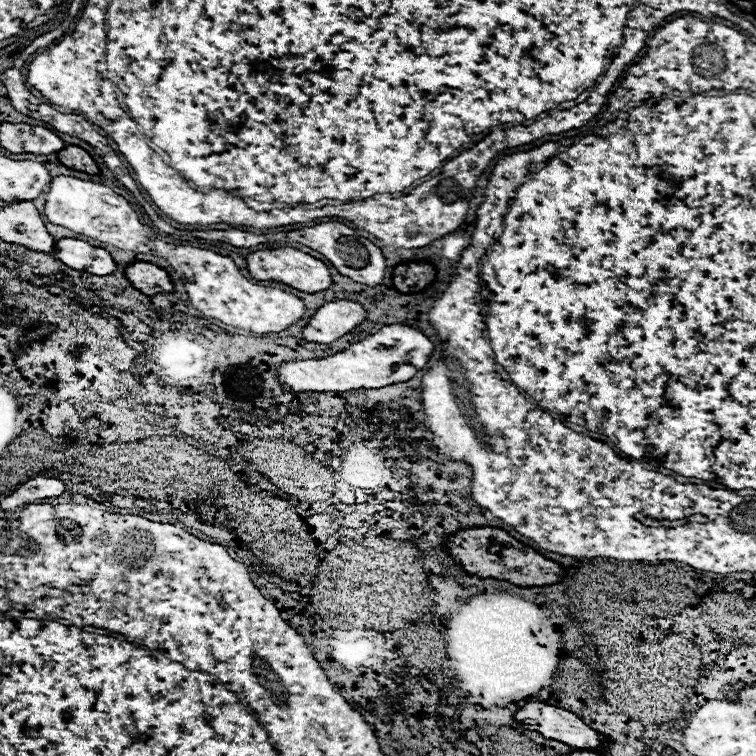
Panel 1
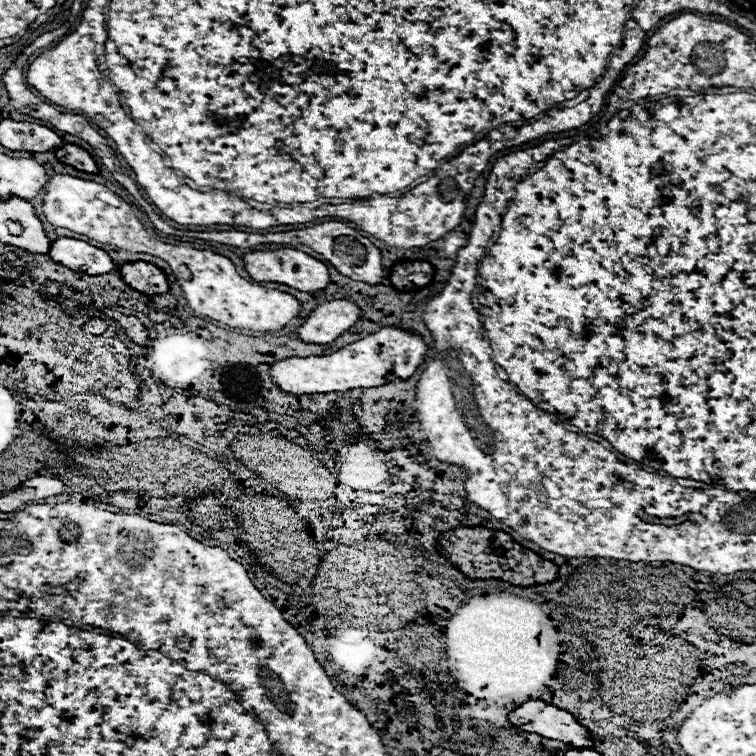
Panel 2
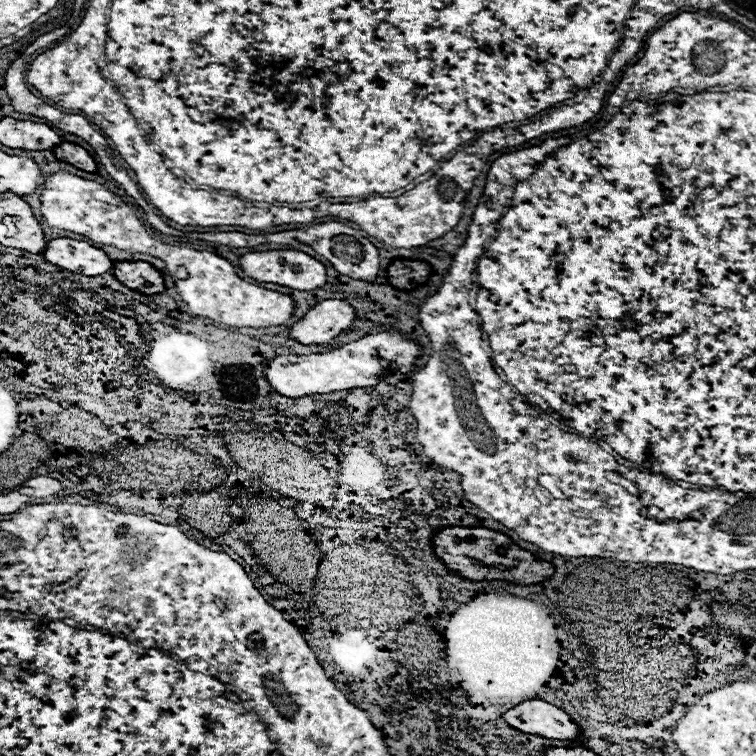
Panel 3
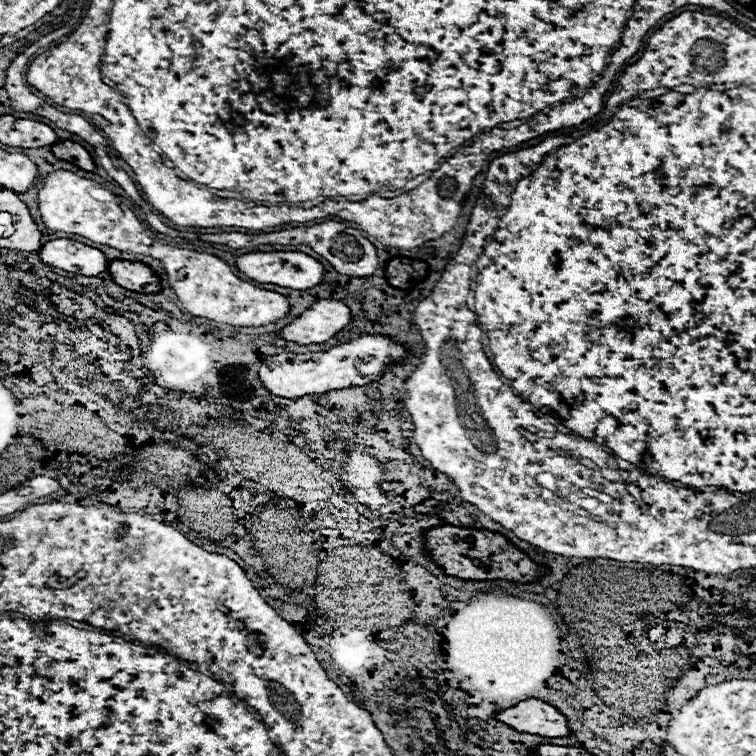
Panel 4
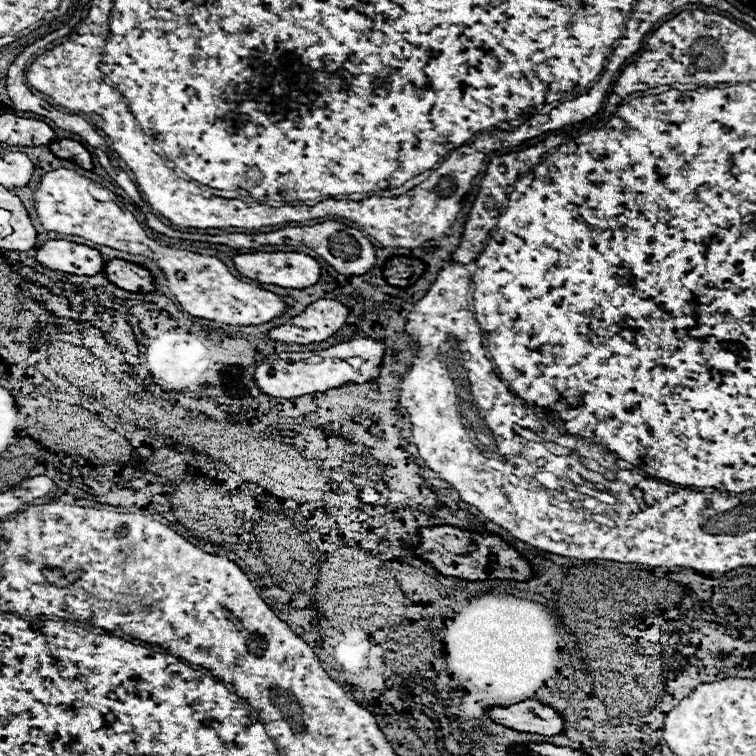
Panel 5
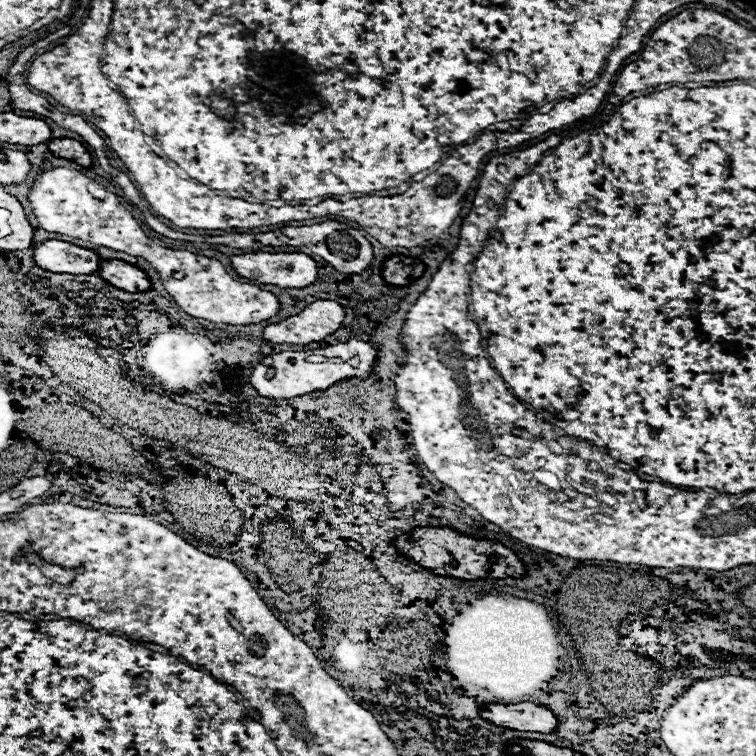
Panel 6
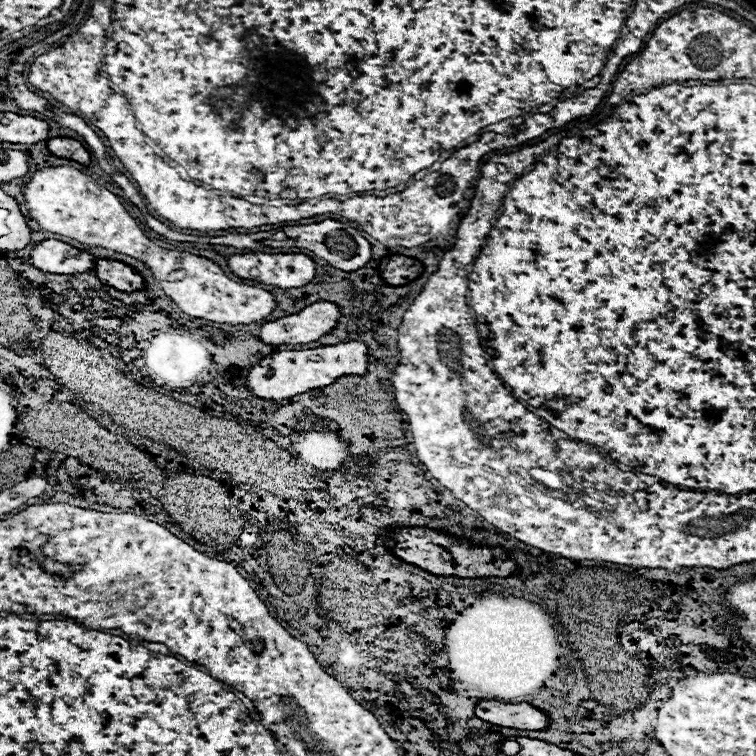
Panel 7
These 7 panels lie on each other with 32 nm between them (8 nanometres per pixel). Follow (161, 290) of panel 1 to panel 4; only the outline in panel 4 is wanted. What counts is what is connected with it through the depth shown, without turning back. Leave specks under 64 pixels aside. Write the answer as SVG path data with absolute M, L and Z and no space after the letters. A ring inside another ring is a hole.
M112 260L108 268L110 276L122 288L142 292L142 294L156 294L162 290L160 278L156 272L144 262L126 262L126 260Z

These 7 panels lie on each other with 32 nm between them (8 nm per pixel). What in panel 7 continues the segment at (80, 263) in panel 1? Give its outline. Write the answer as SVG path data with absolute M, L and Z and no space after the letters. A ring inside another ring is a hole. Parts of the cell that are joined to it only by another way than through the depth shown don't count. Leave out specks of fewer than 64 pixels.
M44 240L32 248L30 262L42 270L52 274L80 274L92 272L96 266L96 258L84 250L78 250L60 240Z

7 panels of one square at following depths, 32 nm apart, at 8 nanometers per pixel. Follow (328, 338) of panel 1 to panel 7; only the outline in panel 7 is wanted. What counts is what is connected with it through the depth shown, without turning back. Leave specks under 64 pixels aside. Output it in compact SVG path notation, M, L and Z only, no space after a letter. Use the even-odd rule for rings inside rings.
M316 302L300 310L298 314L266 322L260 330L260 340L264 344L308 344L320 336L330 334L342 312L334 302Z

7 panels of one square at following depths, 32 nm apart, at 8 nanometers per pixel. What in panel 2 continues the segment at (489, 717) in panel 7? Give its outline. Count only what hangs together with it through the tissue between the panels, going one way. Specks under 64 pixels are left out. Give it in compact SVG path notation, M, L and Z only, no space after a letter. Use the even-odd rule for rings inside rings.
M530 700L510 712L510 722L524 732L536 732L550 740L560 740L574 748L592 748L594 738L570 712L546 704L542 700Z

